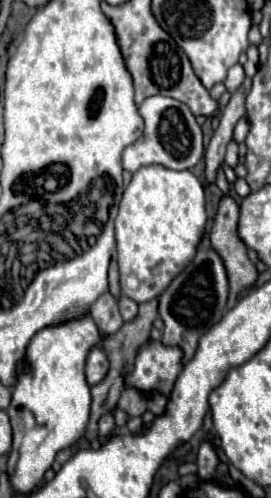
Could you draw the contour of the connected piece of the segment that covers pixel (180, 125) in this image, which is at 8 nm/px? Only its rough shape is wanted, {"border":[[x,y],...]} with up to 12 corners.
{"border":[[165,95],[139,105],[143,135],[123,169],[191,169],[203,135],[191,109]]}

